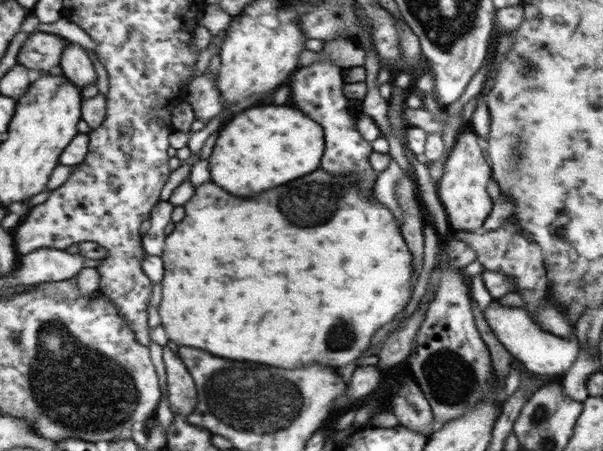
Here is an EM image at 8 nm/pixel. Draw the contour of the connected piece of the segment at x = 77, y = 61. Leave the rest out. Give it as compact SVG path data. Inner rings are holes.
M66 38L66 40L69 43L62 57L60 71L83 88L96 83L96 71L87 51L72 43L72 39Z

